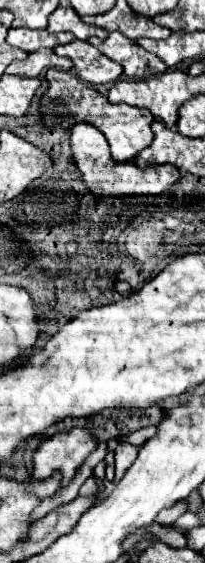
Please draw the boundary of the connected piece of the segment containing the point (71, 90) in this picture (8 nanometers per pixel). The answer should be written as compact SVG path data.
M48 69L46 79L48 79L50 87L44 93L44 97L40 99L40 111L42 111L44 125L48 125L48 127L64 125L70 129L76 123L92 123L108 139L112 157L116 161L130 161L152 143L154 133L152 133L150 125L154 121L154 115L148 109L122 105L122 103L110 103L104 93L100 93L96 87L88 85L86 81L78 79L74 73L68 73L68 71Z

